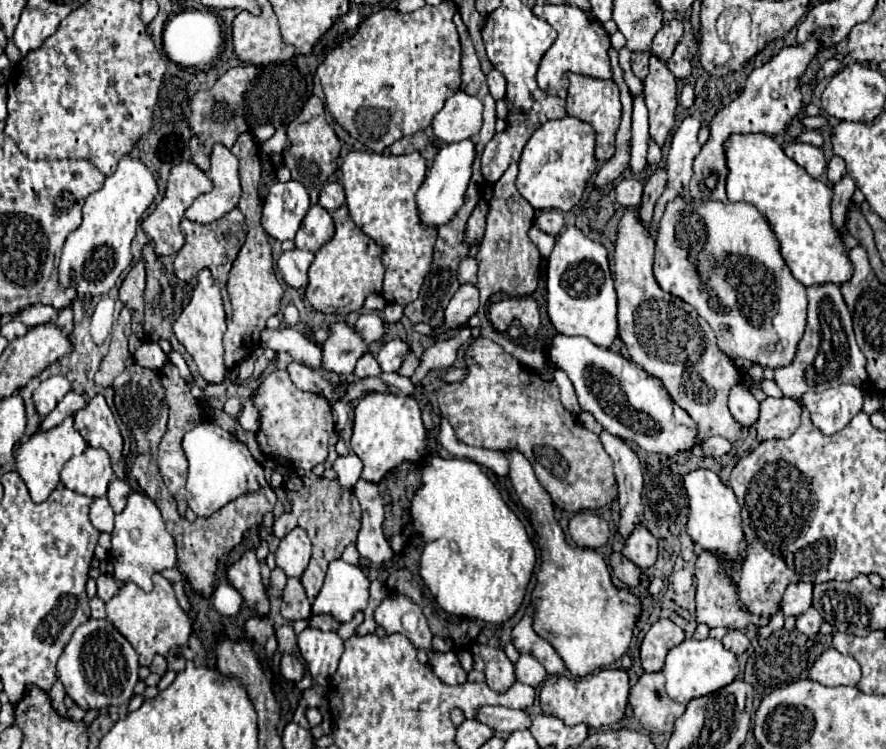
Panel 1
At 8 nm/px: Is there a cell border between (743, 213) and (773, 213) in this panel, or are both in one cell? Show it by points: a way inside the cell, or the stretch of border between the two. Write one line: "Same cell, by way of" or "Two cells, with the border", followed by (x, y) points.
Two cells, with the border (728, 202), (746, 202), (755, 206), (761, 213), (761, 216), (769, 223), (779, 243), (779, 252), (781, 252)

